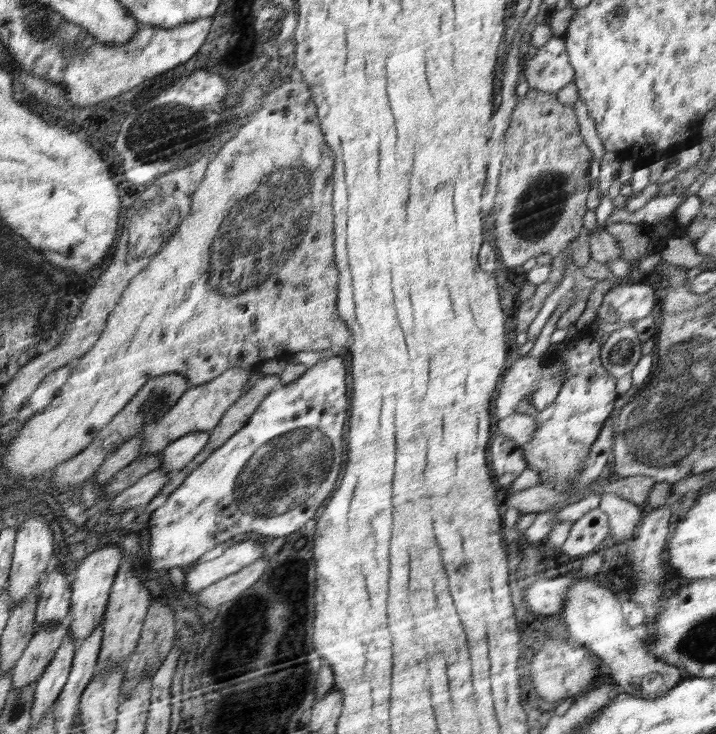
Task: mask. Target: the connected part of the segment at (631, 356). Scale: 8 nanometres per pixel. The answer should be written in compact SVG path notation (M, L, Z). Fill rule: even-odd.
M622 327L606 338L601 348L601 363L614 376L628 374L640 360L641 342L634 327Z

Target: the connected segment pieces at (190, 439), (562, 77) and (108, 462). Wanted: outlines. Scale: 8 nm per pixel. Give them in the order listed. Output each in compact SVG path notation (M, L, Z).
M209 431L190 433L170 443L161 451L161 468L167 472L182 470L203 448L209 439Z
M563 36L548 40L534 56L524 56L523 63L521 74L529 90L557 93L574 80Z
M134 436L124 442L116 451L108 454L94 475L96 485L106 485L112 476L139 457L142 441L141 436Z

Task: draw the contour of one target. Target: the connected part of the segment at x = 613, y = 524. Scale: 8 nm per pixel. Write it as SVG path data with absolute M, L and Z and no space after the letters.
M614 494L602 496L598 507L606 514L610 523L608 538L617 540L620 548L623 548L631 534L638 530L646 512L639 505L634 505Z

